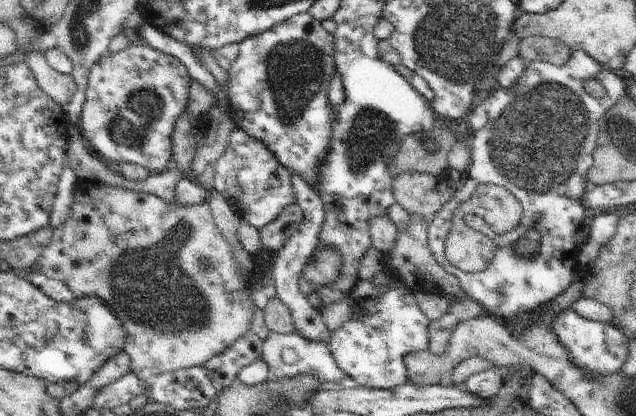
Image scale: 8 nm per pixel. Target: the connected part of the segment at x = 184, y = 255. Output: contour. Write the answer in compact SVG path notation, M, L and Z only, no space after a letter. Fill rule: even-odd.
M80 180L74 186L74 204L68 211L66 220L62 226L53 230L50 244L44 248L44 252L37 258L38 270L48 276L63 282L74 293L75 298L84 298L84 296L94 296L102 298L104 302L117 314L118 318L122 318L124 330L126 330L126 346L124 351L130 356L132 364L131 371L136 374L140 380L144 382L152 382L153 376L165 372L174 372L180 369L200 366L204 362L208 362L210 358L222 354L229 346L232 346L238 338L244 334L254 316L254 306L251 301L252 285L254 281L250 276L242 274L236 260L232 258L232 246L228 244L228 240L224 236L216 232L214 218L212 218L212 210L210 210L210 201L202 202L198 206L174 206L169 202L163 202L162 198L146 194L145 192L136 192L135 190L126 190L122 186L110 186L110 184L102 184L102 182L92 182L91 180Z

